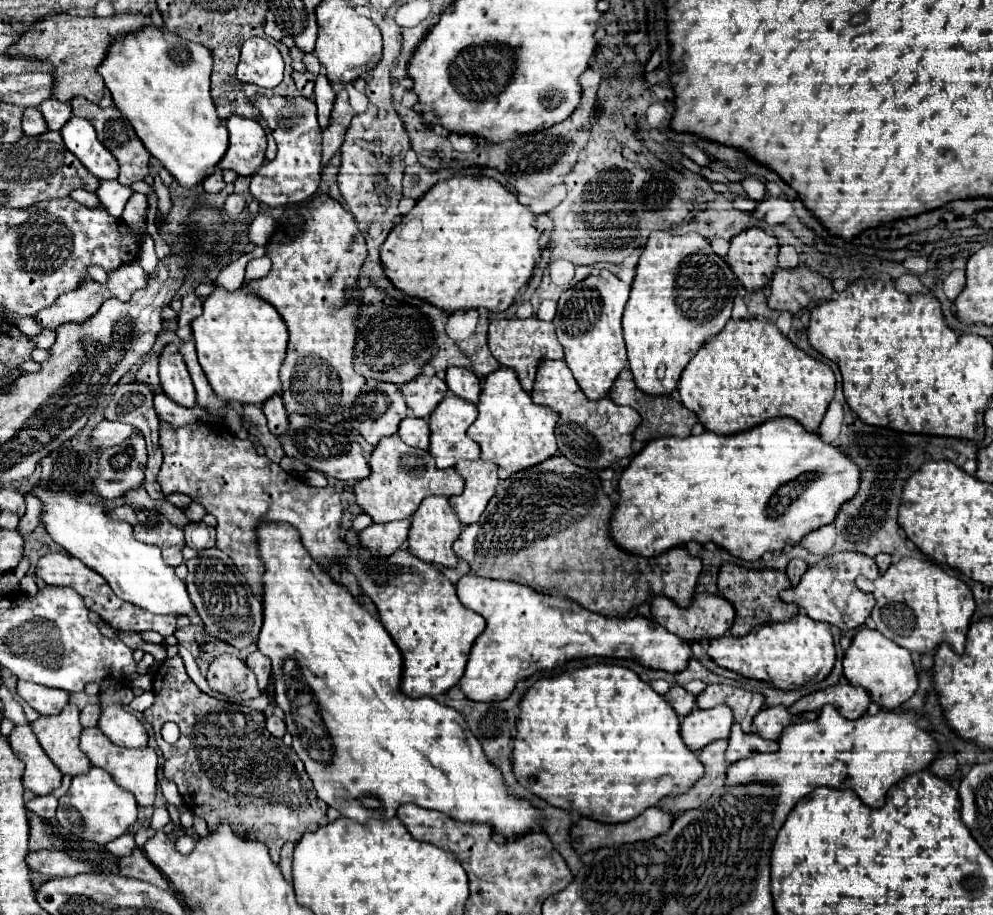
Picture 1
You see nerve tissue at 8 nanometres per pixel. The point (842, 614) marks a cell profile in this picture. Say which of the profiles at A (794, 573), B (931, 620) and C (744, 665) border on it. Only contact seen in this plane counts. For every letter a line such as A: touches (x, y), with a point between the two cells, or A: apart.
A: touches (801, 577)
B: touches (866, 591)
C: touches (814, 619)

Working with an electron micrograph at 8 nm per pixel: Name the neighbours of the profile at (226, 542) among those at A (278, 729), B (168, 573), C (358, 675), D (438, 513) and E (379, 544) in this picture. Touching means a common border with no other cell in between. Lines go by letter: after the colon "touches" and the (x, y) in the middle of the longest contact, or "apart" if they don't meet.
A: apart
B: apart
C: touches (301, 545)
D: touches (421, 559)
E: touches (377, 554)

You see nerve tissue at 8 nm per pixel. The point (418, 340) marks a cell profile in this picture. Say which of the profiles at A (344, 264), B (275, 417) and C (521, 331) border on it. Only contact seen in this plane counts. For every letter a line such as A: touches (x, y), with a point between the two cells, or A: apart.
A: touches (355, 340)
B: apart
C: apart

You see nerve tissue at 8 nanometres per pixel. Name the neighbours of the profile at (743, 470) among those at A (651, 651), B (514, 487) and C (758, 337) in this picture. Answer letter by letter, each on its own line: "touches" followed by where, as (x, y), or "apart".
A: apart
B: touches (631, 551)
C: touches (762, 423)

